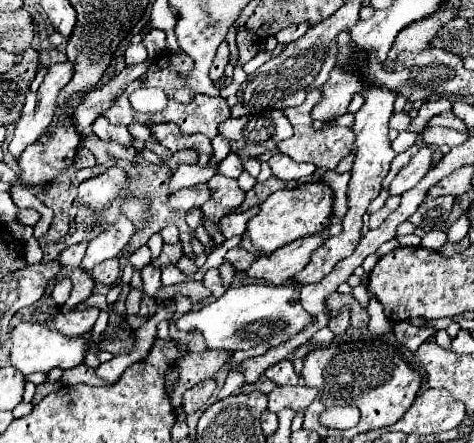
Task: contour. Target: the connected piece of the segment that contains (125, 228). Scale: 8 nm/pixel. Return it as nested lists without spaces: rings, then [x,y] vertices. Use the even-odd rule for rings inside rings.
[[[119,214],[117,222],[113,224],[111,230],[101,232],[99,236],[95,236],[89,242],[89,248],[87,248],[87,254],[81,262],[81,268],[91,272],[93,266],[101,264],[103,260],[115,258],[127,246],[127,242],[131,240],[133,234],[135,234],[133,222],[129,222],[129,218],[125,214]]]

